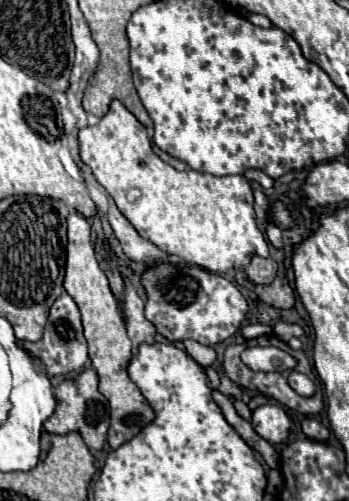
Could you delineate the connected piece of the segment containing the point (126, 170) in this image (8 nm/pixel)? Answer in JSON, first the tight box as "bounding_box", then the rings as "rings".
{"bounding_box":[80,101,268,273],"rings":[[[112,101],[110,103],[110,109],[108,113],[100,119],[98,125],[94,127],[84,127],[80,129],[80,157],[86,165],[92,167],[92,173],[96,177],[96,181],[112,195],[112,199],[116,201],[118,209],[122,211],[122,215],[136,227],[136,231],[152,241],[156,247],[160,247],[164,253],[170,253],[170,255],[178,255],[182,257],[184,261],[188,261],[190,265],[200,265],[202,269],[206,271],[212,271],[212,273],[226,273],[228,269],[232,267],[244,267],[250,263],[252,255],[260,255],[260,257],[268,257],[268,241],[264,239],[264,235],[260,233],[260,229],[256,227],[256,215],[254,215],[254,197],[252,197],[252,189],[250,189],[250,183],[246,181],[244,175],[226,175],[226,177],[216,177],[216,175],[210,175],[210,173],[200,173],[200,171],[176,171],[174,167],[166,165],[156,153],[152,153],[152,145],[148,141],[148,133],[146,133],[146,127],[120,103],[120,101]]]}

